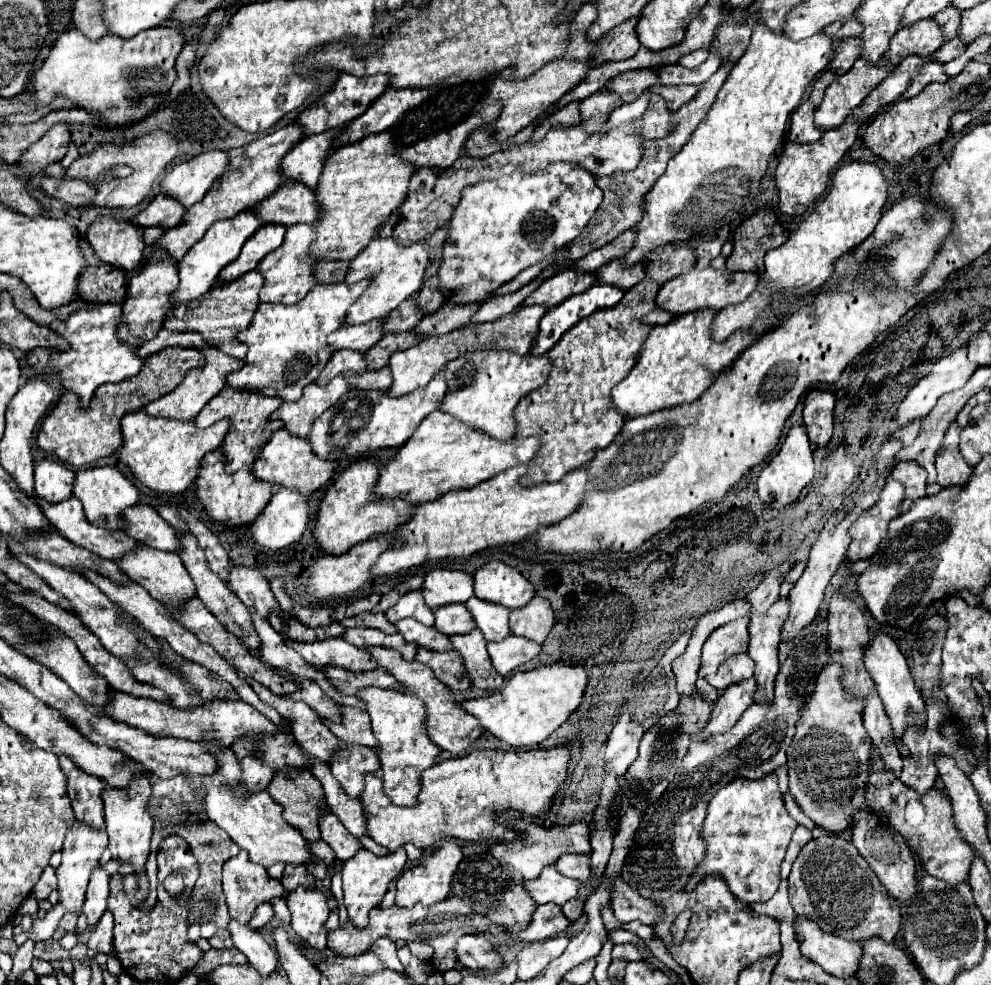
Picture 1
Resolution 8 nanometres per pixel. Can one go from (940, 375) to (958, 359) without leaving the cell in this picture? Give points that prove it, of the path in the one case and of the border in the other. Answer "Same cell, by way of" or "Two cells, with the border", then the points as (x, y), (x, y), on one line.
Same cell, by way of (948, 367)

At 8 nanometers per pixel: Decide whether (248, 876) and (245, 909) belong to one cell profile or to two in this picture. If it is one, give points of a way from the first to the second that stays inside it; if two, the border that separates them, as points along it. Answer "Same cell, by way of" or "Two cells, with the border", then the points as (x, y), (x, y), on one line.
Same cell, by way of (253, 893)

